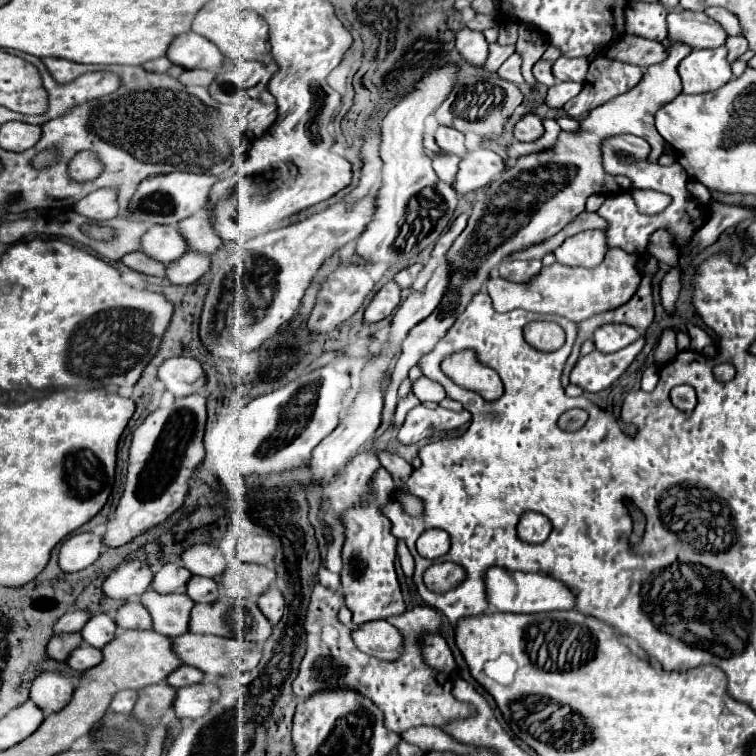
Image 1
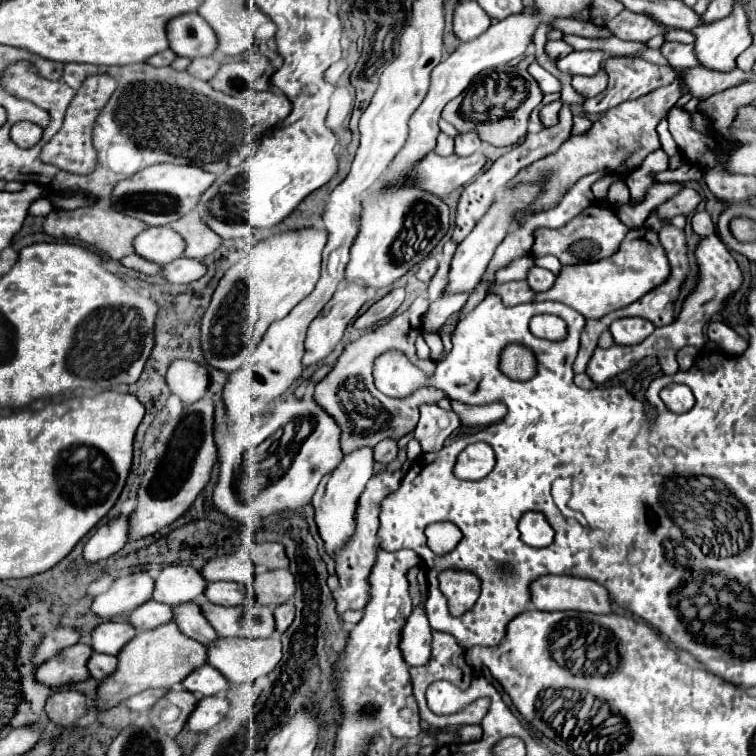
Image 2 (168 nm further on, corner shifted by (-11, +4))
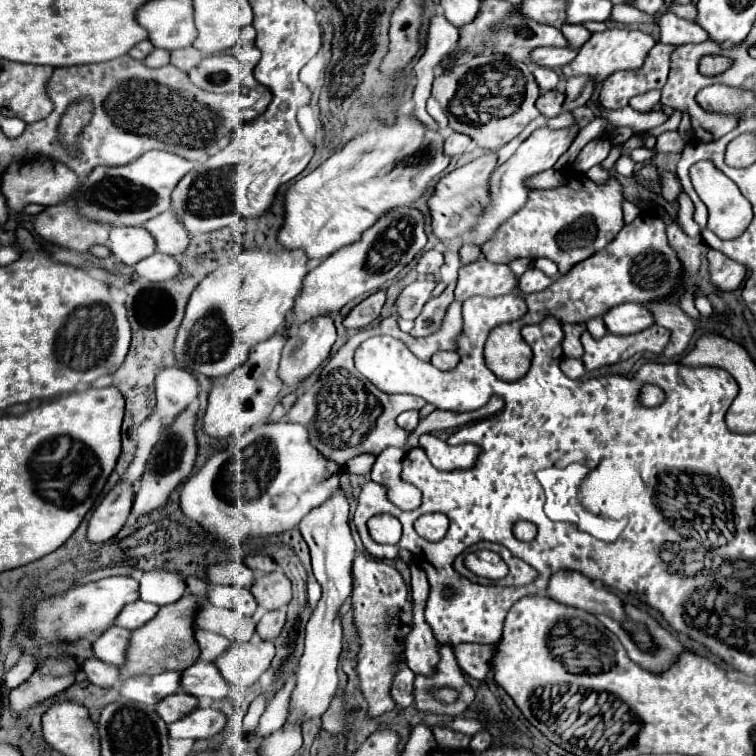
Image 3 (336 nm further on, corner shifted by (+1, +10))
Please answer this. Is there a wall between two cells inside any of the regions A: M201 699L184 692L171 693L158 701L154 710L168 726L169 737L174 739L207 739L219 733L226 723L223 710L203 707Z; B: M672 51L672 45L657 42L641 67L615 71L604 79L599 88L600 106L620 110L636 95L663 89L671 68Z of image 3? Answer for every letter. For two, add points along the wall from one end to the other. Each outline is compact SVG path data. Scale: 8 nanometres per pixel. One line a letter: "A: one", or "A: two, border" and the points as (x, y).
A: two, border (201, 704), (184, 714), (167, 724)
B: one

